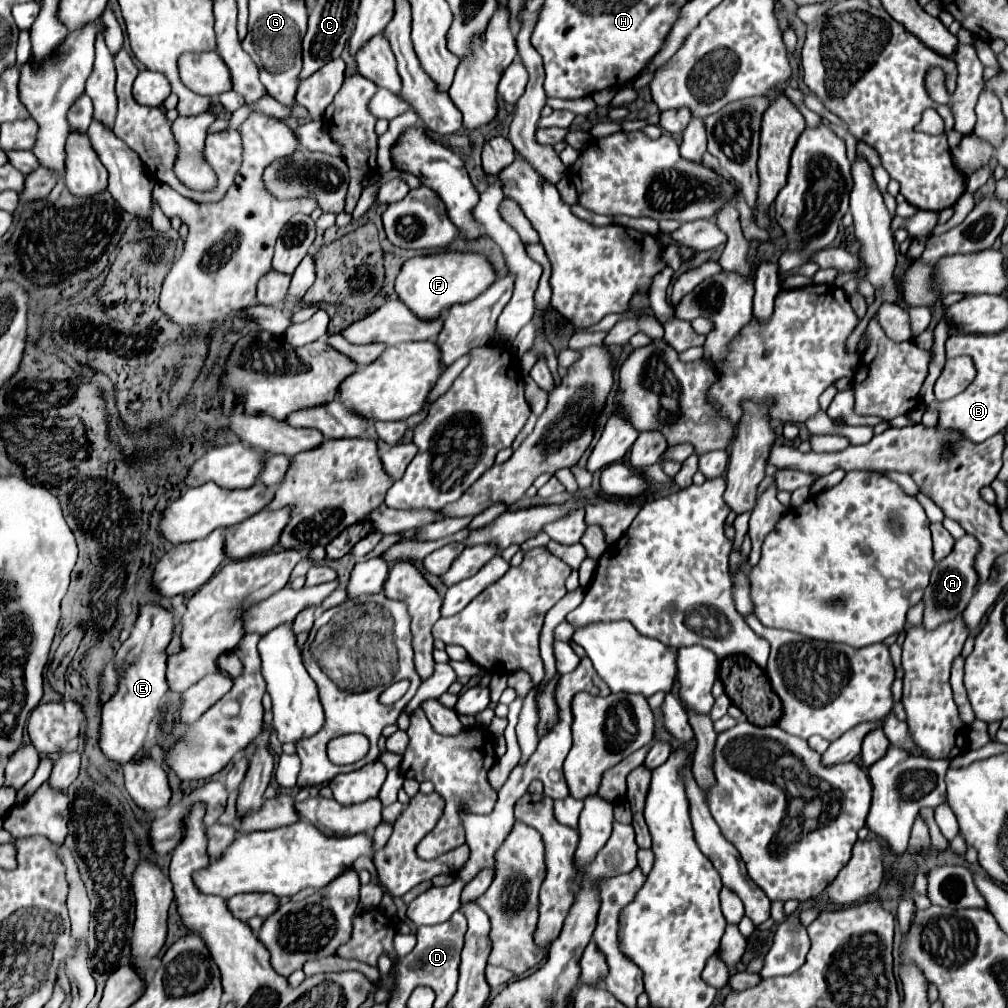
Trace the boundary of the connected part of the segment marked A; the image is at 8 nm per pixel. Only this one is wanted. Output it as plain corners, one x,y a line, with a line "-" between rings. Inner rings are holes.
965,534
955,542
953,552
949,556
945,556
941,562
937,562
937,566
931,572
931,582
923,596
925,610
923,610
921,626
925,630
935,630
939,624
957,618
965,610
965,606
973,598
977,582
979,582
979,574
975,570
975,556
979,554
979,550
981,550
979,540
971,534

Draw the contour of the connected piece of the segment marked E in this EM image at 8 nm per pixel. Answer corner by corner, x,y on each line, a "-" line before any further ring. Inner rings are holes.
143,604
137,624
129,636
127,642
119,648
115,656
115,668
119,672
117,690
111,696
111,700
105,702
103,718
101,718
101,750
103,754
117,762
125,764
129,762
143,746
143,740
147,738
149,724
157,716
163,696
167,692
165,682
165,662
167,662
167,646
173,638
173,616
153,604

